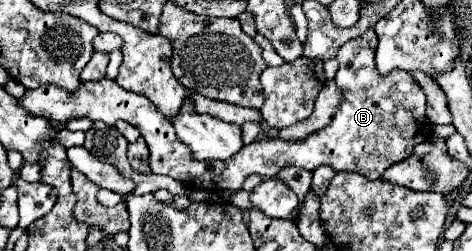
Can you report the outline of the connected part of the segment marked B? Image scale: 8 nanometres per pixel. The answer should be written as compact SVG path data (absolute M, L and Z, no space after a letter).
M366 32L364 36L344 44L344 48L340 48L340 52L336 54L340 68L334 80L344 92L344 100L326 128L300 142L286 142L276 138L252 142L228 162L200 164L198 160L192 160L192 156L188 156L188 148L184 148L184 144L180 144L180 140L176 138L170 120L164 120L164 116L160 116L160 110L146 96L136 96L108 78L96 82L80 82L78 90L74 92L66 92L56 84L44 84L36 90L26 90L22 98L16 98L16 102L32 116L42 116L50 122L60 124L66 124L68 120L80 116L86 116L90 120L102 120L108 124L124 120L136 126L142 138L146 140L150 148L152 172L180 180L188 188L202 188L210 192L218 188L234 192L242 188L246 176L256 172L260 176L272 178L280 168L290 164L306 170L316 170L318 166L328 164L336 172L348 170L376 180L388 166L406 160L416 144L432 138L432 124L426 116L426 98L422 88L404 70L392 72L386 78L380 76L374 66L376 44L376 34Z

